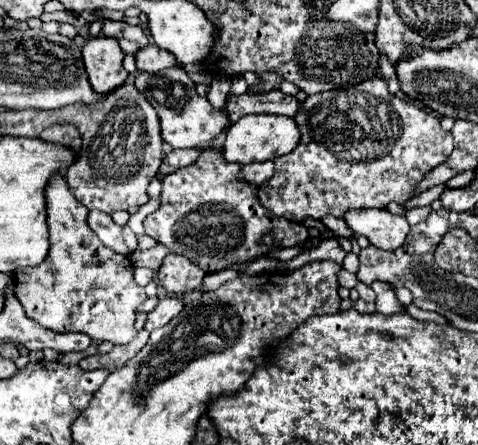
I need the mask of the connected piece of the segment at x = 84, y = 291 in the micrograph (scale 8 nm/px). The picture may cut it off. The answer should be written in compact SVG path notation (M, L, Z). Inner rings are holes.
M62 174L52 176L48 188L44 188L44 196L50 230L48 256L34 268L16 270L16 298L24 306L26 316L54 332L84 332L98 342L108 340L112 344L128 344L138 334L134 328L134 312L146 300L144 288L134 282L134 266L126 256L100 244L98 236L88 228L88 208L84 208L84 204L72 196Z

